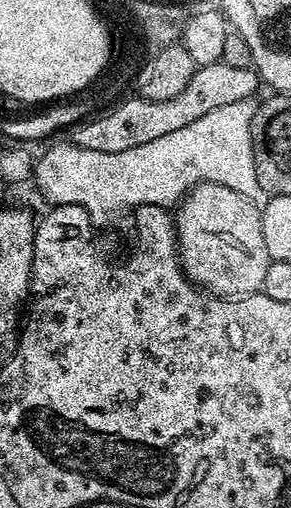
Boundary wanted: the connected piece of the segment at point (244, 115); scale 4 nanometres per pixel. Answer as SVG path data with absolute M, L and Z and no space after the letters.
M252 100L227 103L227 107L215 107L215 111L207 111L203 119L195 119L195 123L179 127L179 131L171 131L171 135L162 135L152 143L143 143L127 151L87 151L87 147L79 147L68 140L61 141L58 145L51 146L42 157L36 158L31 181L32 184L37 184L42 199L50 201L48 203L50 206L78 205L94 215L117 213L120 209L132 211L138 205L173 207L189 190L200 185L202 181L231 187L231 191L239 191L239 195L243 195L251 204L260 207L265 204L267 195L263 187L259 187L259 179L255 175L251 139L254 112L255 105Z

